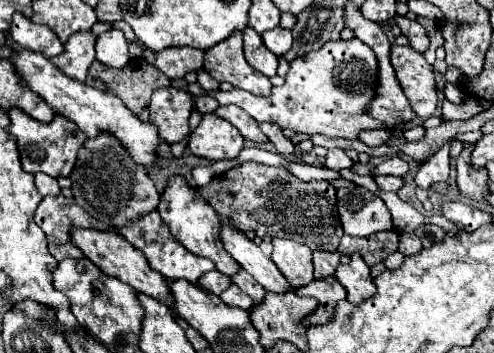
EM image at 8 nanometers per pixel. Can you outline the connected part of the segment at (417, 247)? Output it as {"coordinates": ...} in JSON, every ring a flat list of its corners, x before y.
{"coordinates":[[400,233,400,247,398,251,402,255,416,255,422,251,422,243,416,233]]}

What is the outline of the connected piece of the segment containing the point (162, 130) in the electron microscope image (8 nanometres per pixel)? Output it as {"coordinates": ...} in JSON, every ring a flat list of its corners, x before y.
{"coordinates":[[156,89,148,105,150,121,156,125,158,135,168,145,180,143,190,135,190,113,192,113,192,95,180,89]]}

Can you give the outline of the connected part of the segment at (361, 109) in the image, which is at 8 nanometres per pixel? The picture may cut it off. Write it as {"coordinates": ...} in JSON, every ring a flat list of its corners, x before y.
{"coordinates":[[360,39,328,41,318,51,304,57,296,57,286,73,282,87,272,87,270,97,258,97,244,89,232,89,230,93,210,93,220,105,238,105,256,121,278,125,294,133,322,133,326,137,358,139,366,129,388,129,386,123,368,117,366,107,376,95,378,83,378,59,374,51]]}

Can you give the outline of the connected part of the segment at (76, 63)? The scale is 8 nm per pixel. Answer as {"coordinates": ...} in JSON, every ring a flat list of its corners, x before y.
{"coordinates":[[76,33,64,45,64,53,52,57,52,63,70,79,86,81,86,73,94,61,96,37,88,33]]}

